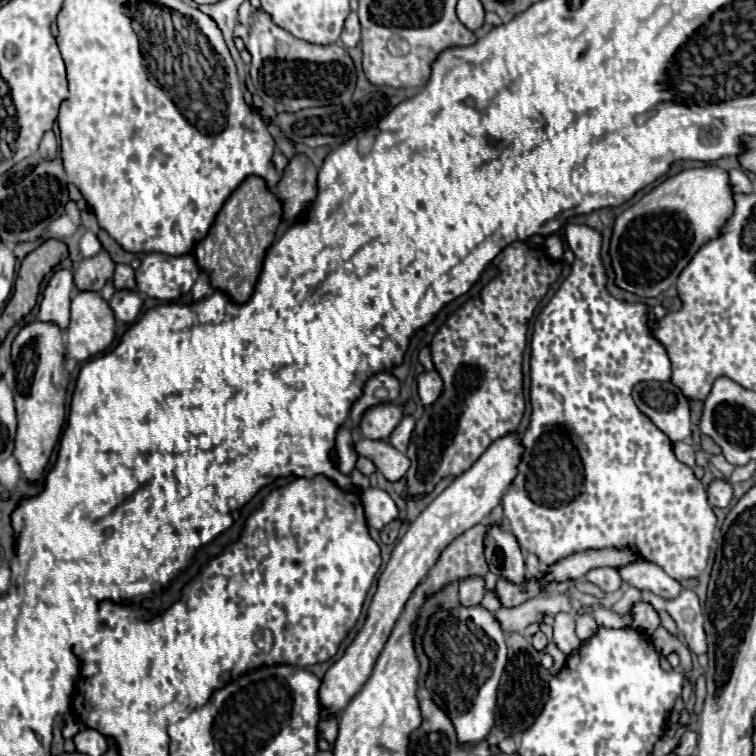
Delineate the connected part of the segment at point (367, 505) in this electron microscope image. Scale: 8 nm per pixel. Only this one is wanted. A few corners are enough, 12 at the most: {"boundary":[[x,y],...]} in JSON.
{"boundary":[[380,488],[362,494],[366,520],[382,530],[398,516],[394,500]]}

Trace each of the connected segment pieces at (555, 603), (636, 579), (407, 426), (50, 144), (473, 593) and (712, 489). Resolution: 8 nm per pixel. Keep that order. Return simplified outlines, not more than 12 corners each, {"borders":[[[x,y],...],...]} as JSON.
{"borders":[[[564,594],[534,596],[494,612],[504,634],[524,632],[546,614],[572,612]],[[634,560],[618,572],[628,586],[676,598],[682,586],[658,564]],[[404,416],[390,434],[388,444],[406,452],[414,418]],[[53,130],[45,132],[39,145],[44,160],[58,156],[59,142]],[[484,580],[460,582],[460,604],[476,606],[484,596]],[[714,478],[706,492],[708,502],[726,508],[734,494],[732,484]]]}

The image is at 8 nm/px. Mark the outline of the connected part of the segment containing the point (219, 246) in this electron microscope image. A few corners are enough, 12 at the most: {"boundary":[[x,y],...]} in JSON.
{"boundary":[[260,176],[224,202],[194,250],[216,290],[254,292],[282,202]]}

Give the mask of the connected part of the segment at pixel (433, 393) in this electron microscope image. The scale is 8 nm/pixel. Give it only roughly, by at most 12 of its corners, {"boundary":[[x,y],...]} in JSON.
{"boundary":[[436,370],[418,376],[418,392],[424,406],[442,392]]}

